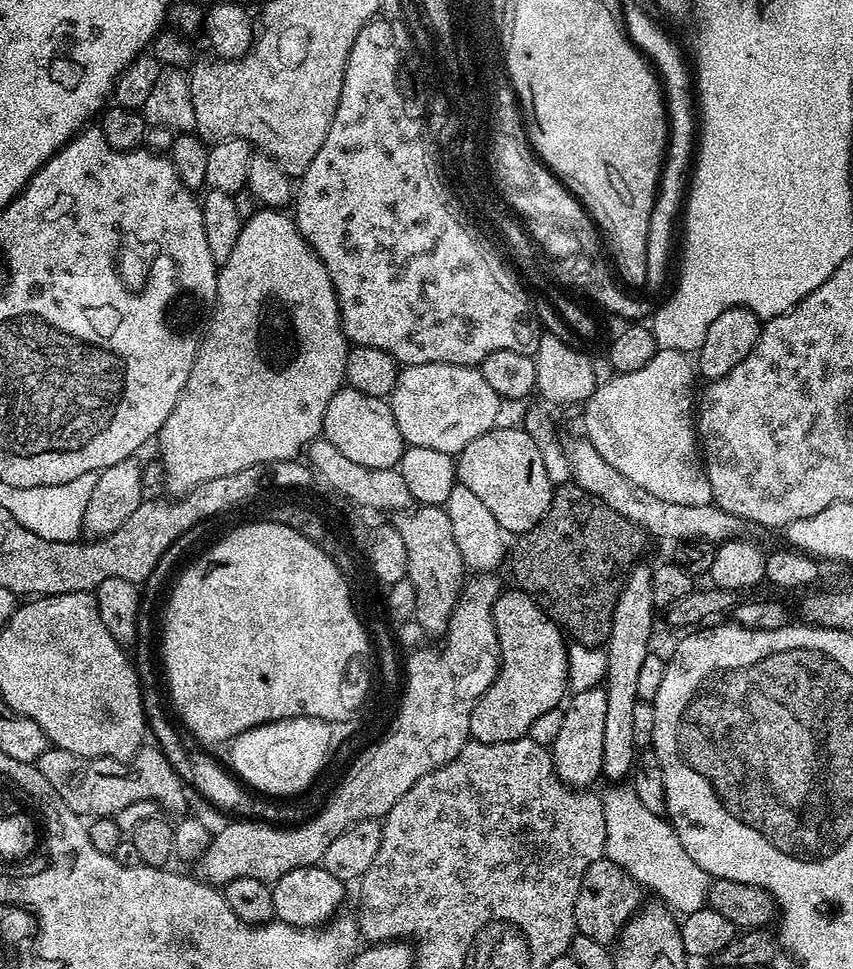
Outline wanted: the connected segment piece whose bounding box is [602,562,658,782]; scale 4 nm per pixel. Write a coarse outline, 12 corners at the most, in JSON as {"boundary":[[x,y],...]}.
{"boundary":[[652,568],[628,573],[614,606],[602,685],[602,776],[624,782],[638,755],[634,706],[650,655]]}

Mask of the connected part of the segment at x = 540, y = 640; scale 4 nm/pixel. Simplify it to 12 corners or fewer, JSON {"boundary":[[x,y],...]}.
{"boundary":[[525,592],[492,611],[478,744],[525,739],[569,691],[565,633]]}

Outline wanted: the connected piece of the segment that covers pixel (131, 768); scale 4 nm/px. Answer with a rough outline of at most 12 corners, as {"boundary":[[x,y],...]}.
{"boundary":[[50,746],[34,763],[82,818],[142,799],[189,811],[156,746],[85,760]]}

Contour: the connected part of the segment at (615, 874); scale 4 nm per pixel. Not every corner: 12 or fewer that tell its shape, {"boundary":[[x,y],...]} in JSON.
{"boundary":[[590,862],[574,902],[577,933],[611,945],[642,906],[640,883]]}

